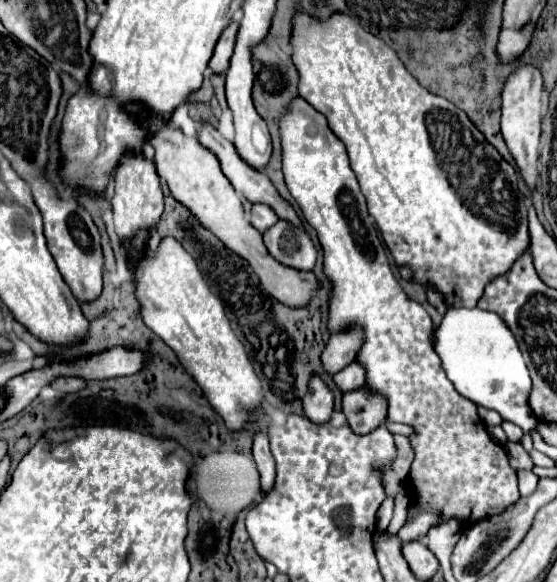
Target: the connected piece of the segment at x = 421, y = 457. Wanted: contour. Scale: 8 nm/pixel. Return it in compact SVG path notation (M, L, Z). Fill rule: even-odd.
M299 98L287 110L287 116L281 120L281 142L283 142L283 174L287 188L295 202L301 206L305 220L315 228L321 248L323 248L323 272L331 282L329 292L329 320L327 332L337 334L349 328L359 326L363 330L363 344L357 350L357 362L365 368L365 388L373 394L381 394L387 402L385 422L401 422L413 428L413 434L407 436L415 452L409 470L409 486L413 490L413 508L407 512L411 520L419 510L431 508L437 514L433 526L445 524L451 518L459 520L465 526L481 522L489 516L501 514L505 508L519 500L517 474L509 466L509 458L499 442L493 442L487 434L483 420L479 418L477 406L469 400L463 400L451 388L443 368L439 368L439 356L431 348L433 322L431 316L419 302L413 302L403 292L401 284L391 272L385 248L379 240L373 218L367 212L365 196L359 190L359 182L349 168L349 158L343 142L331 132L325 116L321 116L311 104Z

